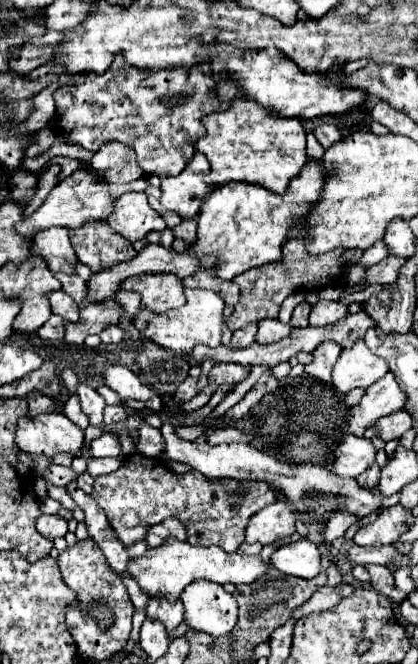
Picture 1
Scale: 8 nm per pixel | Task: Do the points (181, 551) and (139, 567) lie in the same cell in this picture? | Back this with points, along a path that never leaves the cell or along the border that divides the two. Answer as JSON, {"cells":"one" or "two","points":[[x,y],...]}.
{"cells":"one","points":[[160,556]]}

